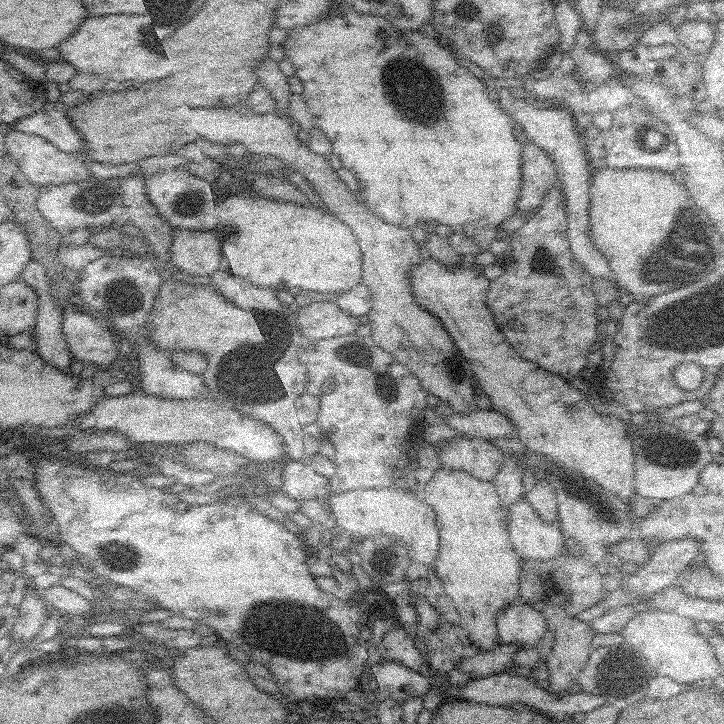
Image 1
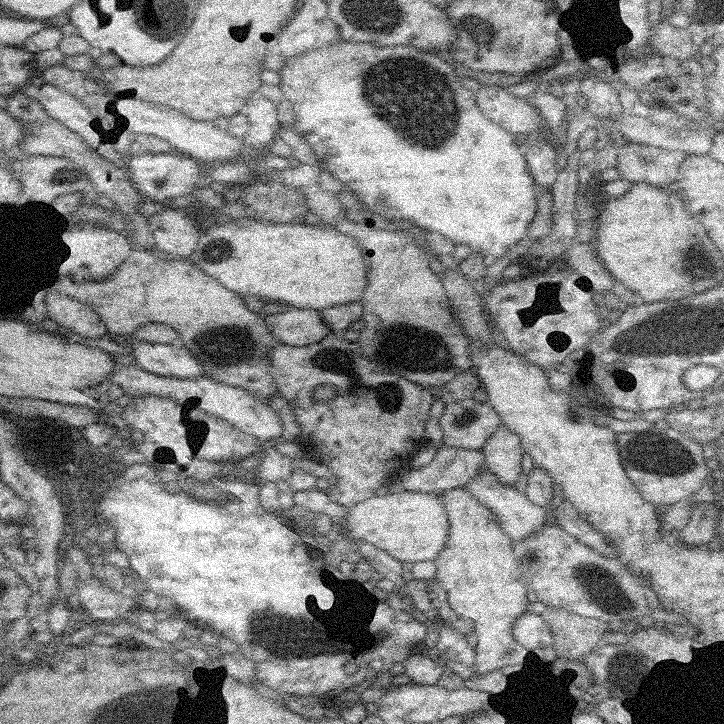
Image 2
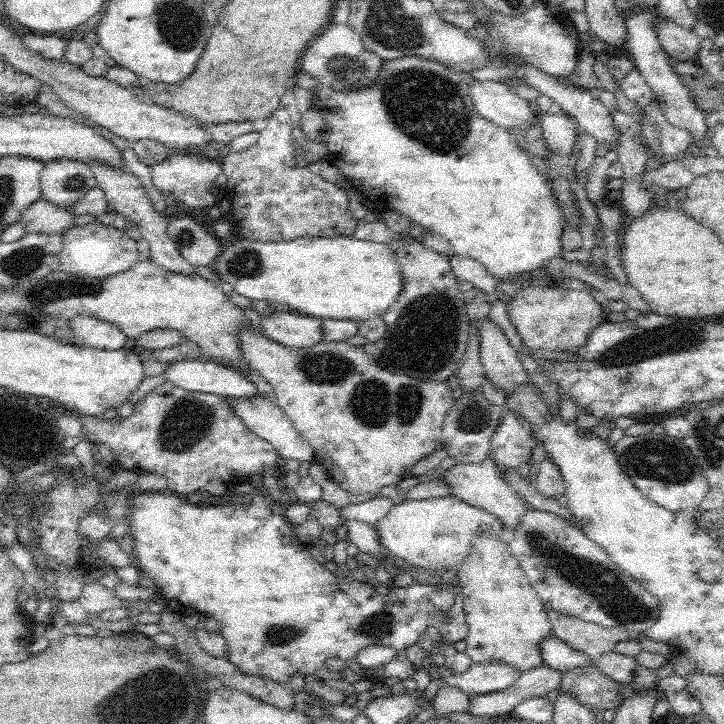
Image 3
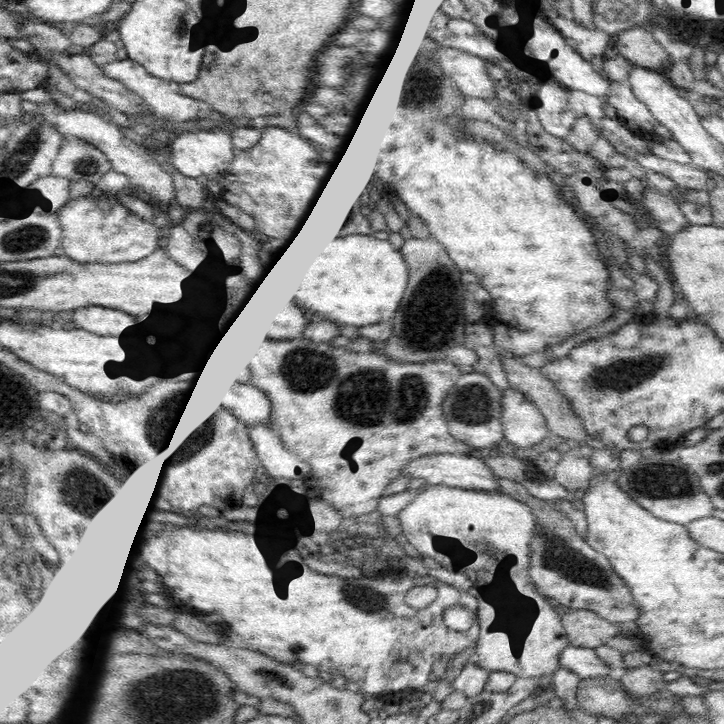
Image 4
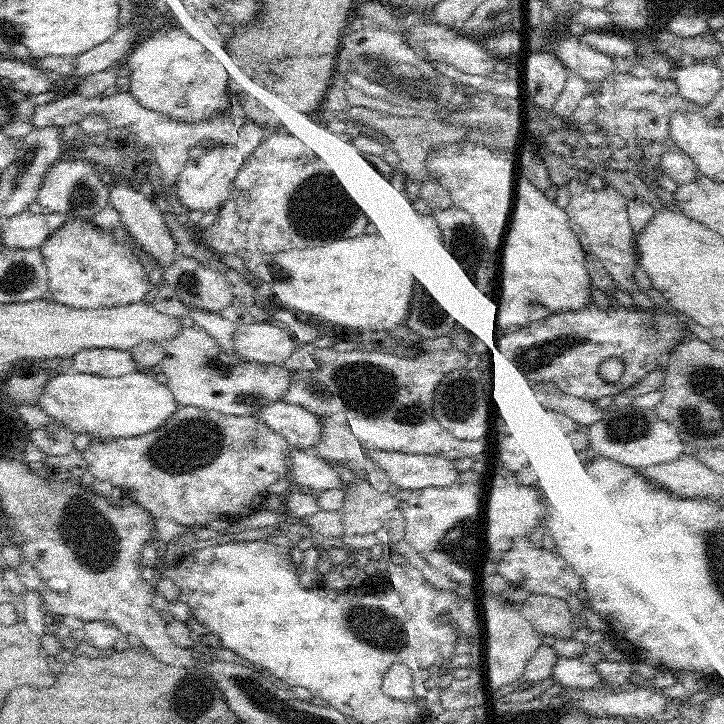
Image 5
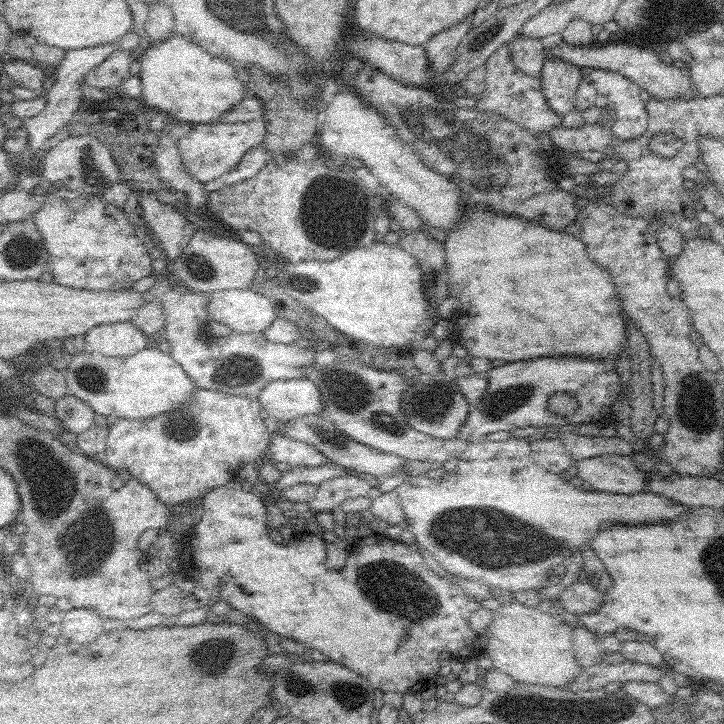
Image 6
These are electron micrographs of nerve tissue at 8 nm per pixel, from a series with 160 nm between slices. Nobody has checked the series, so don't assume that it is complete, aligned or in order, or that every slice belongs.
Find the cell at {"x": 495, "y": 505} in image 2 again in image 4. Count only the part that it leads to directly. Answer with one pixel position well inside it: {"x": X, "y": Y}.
{"x": 453, "y": 471}

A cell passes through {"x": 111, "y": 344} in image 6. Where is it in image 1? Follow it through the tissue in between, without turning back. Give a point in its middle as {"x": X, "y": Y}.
{"x": 88, "y": 340}

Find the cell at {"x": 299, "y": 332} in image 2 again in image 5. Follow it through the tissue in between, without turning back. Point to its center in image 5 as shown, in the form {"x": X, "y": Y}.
{"x": 266, "y": 343}

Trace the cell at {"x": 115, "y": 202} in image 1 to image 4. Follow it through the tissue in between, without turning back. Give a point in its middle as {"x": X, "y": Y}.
{"x": 79, "y": 160}

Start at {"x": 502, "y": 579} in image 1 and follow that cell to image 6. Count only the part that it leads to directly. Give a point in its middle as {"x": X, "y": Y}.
{"x": 531, "y": 646}

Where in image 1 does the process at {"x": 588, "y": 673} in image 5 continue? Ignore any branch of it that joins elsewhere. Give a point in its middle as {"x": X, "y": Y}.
{"x": 520, "y": 625}

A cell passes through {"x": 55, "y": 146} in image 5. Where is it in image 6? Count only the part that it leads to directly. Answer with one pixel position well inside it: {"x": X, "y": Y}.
{"x": 63, "y": 95}

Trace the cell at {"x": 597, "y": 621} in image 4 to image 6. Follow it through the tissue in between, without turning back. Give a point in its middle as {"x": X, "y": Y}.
{"x": 582, "y": 598}

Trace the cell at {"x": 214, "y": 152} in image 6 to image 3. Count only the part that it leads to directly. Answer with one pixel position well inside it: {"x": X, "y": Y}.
{"x": 189, "y": 176}

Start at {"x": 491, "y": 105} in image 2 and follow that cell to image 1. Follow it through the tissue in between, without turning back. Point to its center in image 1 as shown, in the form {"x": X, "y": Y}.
{"x": 554, "y": 129}

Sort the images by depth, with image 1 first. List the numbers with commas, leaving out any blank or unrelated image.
1, 2, 3, 4, 5, 6

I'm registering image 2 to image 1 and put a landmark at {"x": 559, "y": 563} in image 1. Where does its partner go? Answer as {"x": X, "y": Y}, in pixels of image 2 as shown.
{"x": 561, "y": 562}

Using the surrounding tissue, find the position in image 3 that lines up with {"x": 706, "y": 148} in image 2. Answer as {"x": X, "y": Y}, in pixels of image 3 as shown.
{"x": 719, "y": 156}

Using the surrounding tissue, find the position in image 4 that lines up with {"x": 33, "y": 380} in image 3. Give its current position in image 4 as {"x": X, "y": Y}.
{"x": 28, "y": 358}

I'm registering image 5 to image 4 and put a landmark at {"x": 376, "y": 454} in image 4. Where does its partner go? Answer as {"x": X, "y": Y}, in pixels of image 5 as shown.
{"x": 385, "y": 447}

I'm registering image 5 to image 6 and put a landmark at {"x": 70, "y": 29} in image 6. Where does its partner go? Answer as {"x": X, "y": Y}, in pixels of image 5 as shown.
{"x": 66, "y": 37}

